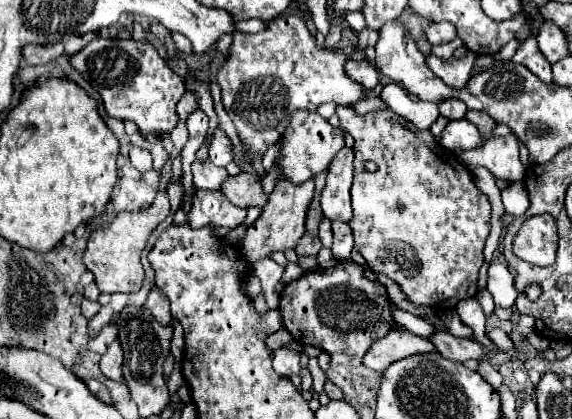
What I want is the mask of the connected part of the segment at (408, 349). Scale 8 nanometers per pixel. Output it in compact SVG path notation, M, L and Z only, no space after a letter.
M406 329L400 331L388 331L386 337L376 339L372 347L364 355L364 365L372 371L384 371L390 363L416 355L416 353L428 353L434 351L432 343L428 339L418 337Z

